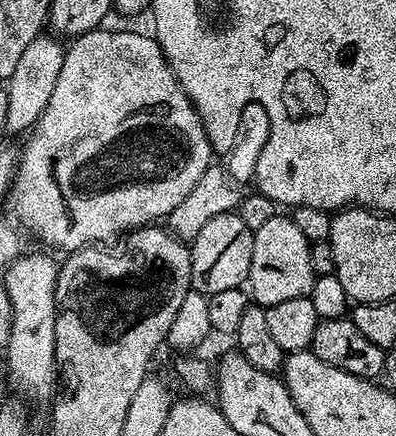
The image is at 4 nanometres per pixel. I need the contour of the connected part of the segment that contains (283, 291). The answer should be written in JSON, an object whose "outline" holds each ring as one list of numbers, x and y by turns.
{"outline":[[293,217,266,218,254,230,252,240,252,268,248,268,248,294,257,305,265,308,272,304,281,304,284,300,296,300,313,295,316,275,312,268,312,256,310,255,310,241,296,228]]}

